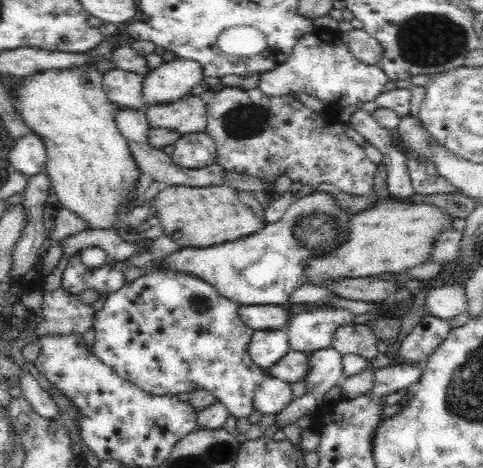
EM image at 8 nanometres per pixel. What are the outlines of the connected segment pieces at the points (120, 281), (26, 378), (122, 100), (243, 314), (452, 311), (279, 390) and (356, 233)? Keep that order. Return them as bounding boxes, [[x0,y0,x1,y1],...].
[[61,252,124,299],[19,372,59,418],[102,69,146,110],[237,305,293,330],[425,284,467,320],[252,373,293,415],[303,164,455,285]]

